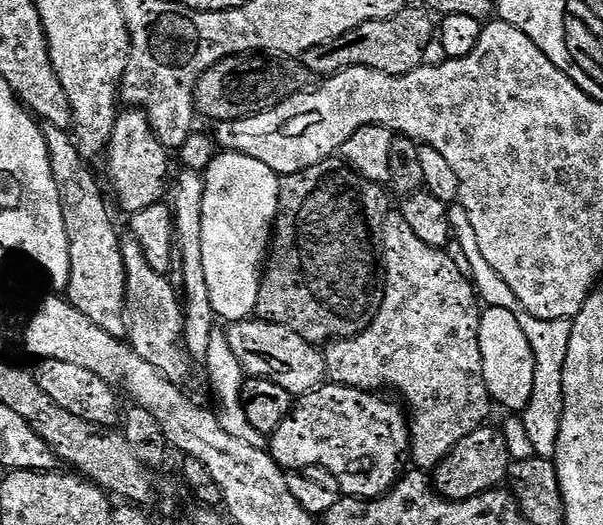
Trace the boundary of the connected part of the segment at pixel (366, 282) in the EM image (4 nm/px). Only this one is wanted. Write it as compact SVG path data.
M338 158L285 175L279 181L279 212L273 238L259 281L255 315L267 323L285 325L305 341L326 345L336 339L352 339L377 317L383 304L385 271L381 266L383 222L389 213L382 186L361 177L355 168Z

